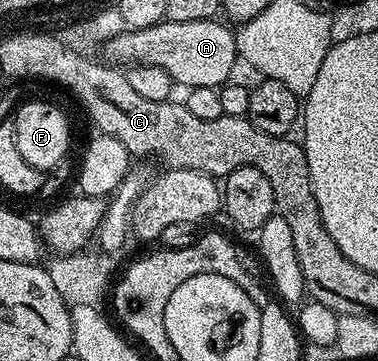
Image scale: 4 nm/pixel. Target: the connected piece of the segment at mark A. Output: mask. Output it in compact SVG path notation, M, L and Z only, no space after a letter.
M164 20L158 25L143 27L126 31L115 37L111 43L113 52L118 56L131 57L138 65L154 65L163 67L163 71L169 73L169 78L173 80L174 86L181 87L185 85L186 90L195 87L211 87L216 89L229 81L231 69L238 59L237 38L234 30L228 24L220 25L220 20L196 21L195 23L179 23L178 21Z

